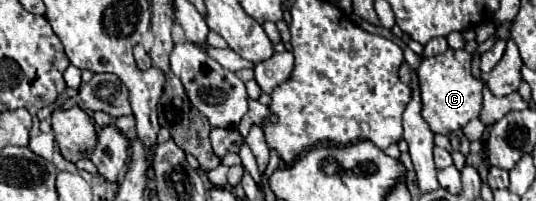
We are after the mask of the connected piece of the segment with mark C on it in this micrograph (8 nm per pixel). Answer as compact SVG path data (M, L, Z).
M448 48L444 54L424 58L418 68L420 96L422 96L422 118L432 132L452 134L460 126L466 126L472 118L478 118L482 108L482 82L470 72L472 56L466 50Z

